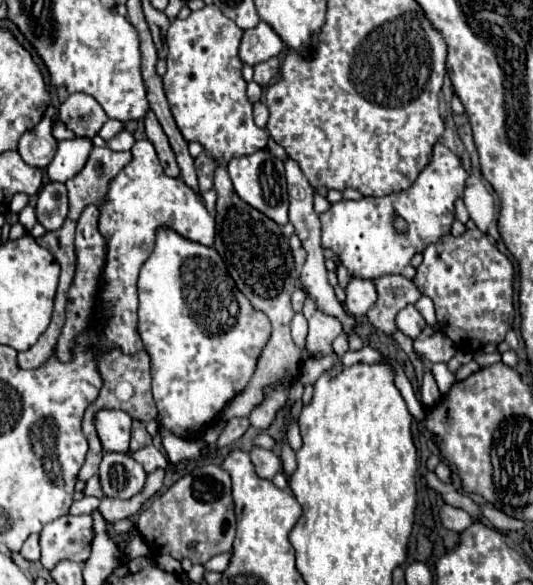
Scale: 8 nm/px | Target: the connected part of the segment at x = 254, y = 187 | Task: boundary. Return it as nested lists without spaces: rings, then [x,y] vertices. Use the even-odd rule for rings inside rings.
[[[261,149],[261,151],[255,151],[253,155],[231,159],[227,165],[227,171],[231,175],[235,191],[245,203],[259,209],[263,215],[273,219],[277,225],[285,225],[289,221],[287,217],[289,193],[287,193],[287,181],[285,181],[285,165],[281,159],[271,155],[267,149]]]

